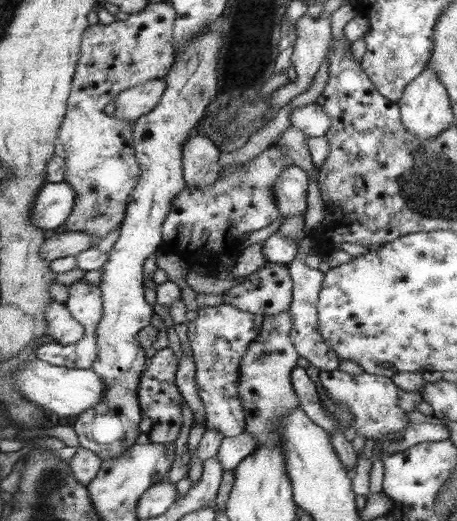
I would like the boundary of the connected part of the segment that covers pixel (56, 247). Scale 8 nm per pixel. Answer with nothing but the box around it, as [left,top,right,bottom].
[39,231,97,261]

